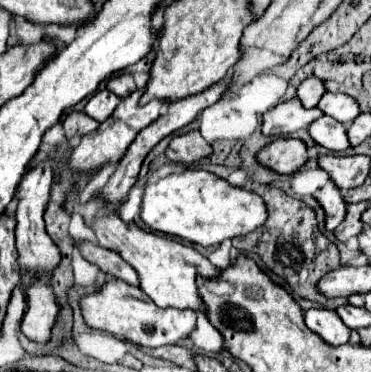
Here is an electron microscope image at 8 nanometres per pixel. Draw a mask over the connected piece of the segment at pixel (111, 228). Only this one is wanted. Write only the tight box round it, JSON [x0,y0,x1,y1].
[66,193,220,313]

